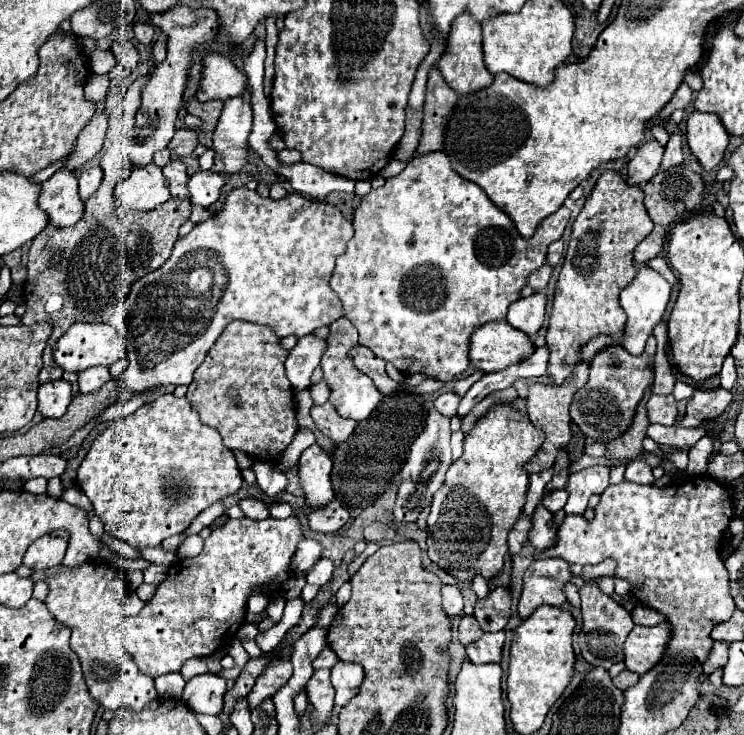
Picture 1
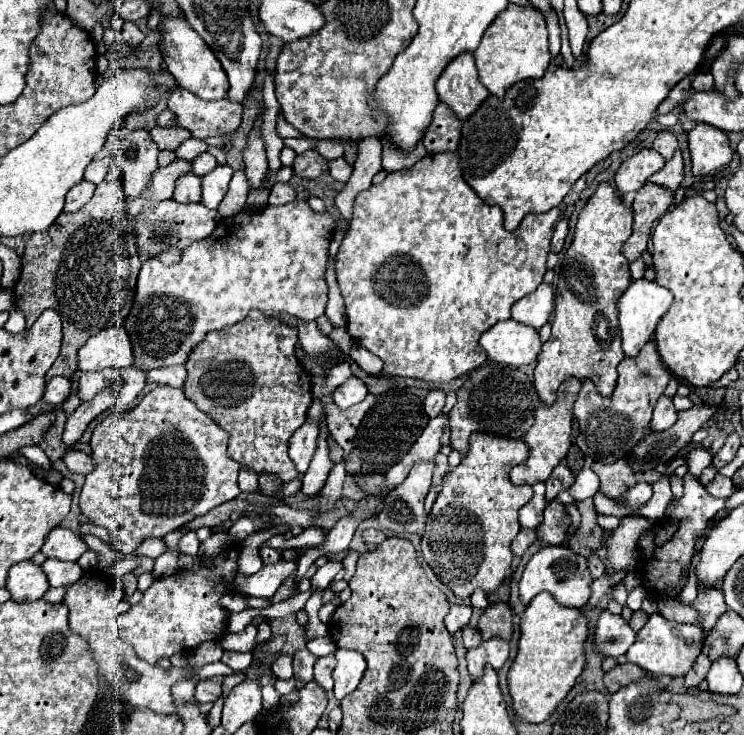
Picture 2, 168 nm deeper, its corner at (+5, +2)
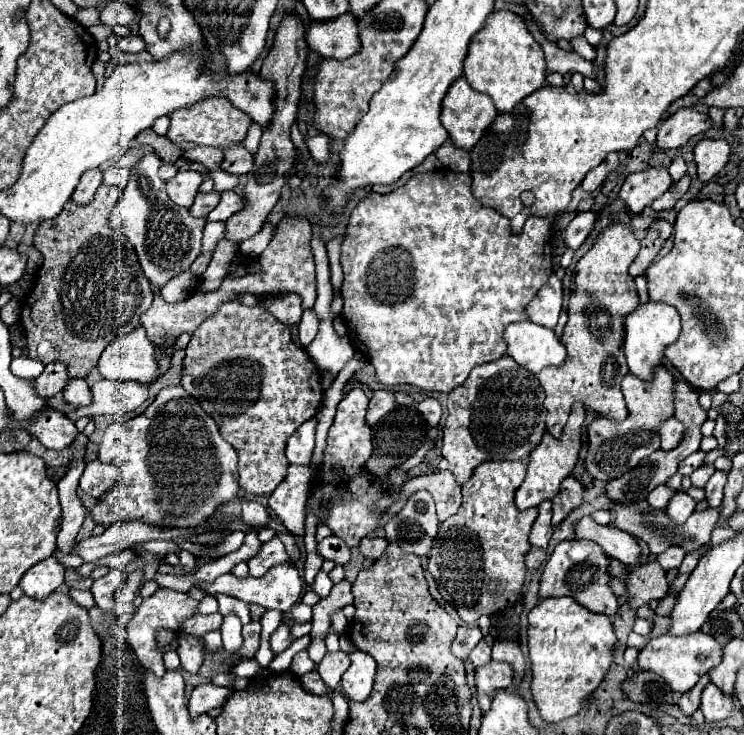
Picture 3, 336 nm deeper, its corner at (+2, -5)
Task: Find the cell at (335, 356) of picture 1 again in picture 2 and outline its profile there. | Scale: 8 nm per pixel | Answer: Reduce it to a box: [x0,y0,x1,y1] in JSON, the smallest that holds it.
[333,378,369,408]

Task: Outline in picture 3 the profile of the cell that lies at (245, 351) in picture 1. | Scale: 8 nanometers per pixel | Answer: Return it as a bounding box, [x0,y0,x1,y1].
[182,301,324,495]

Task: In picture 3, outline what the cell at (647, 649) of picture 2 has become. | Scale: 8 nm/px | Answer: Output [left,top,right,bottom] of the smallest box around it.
[638,631,722,693]

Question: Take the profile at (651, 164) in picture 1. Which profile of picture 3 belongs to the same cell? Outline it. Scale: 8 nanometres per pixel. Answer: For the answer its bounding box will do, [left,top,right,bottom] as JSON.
[620,167,672,213]

